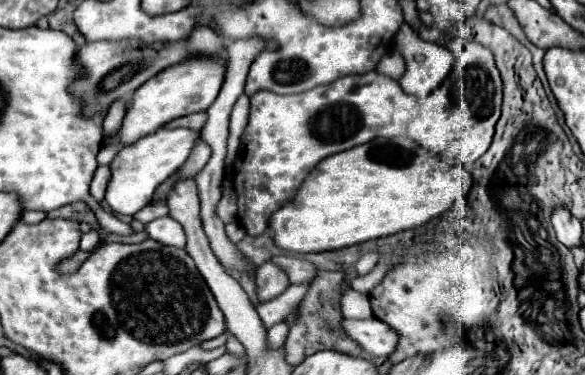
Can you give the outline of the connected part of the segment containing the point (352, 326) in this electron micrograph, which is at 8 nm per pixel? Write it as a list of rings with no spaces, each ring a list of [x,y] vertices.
[[[377,318],[367,320],[347,320],[341,322],[345,334],[353,338],[371,356],[389,356],[397,346],[397,334],[385,322]]]

